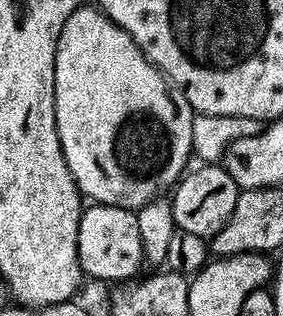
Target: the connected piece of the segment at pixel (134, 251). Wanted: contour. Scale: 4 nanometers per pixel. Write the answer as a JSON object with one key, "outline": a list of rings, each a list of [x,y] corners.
{"outline":[[[86,205],[79,220],[77,251],[82,271],[88,277],[90,274],[93,278],[102,278],[105,282],[113,282],[112,284],[136,279],[137,269],[145,262],[136,213],[118,206]]]}

